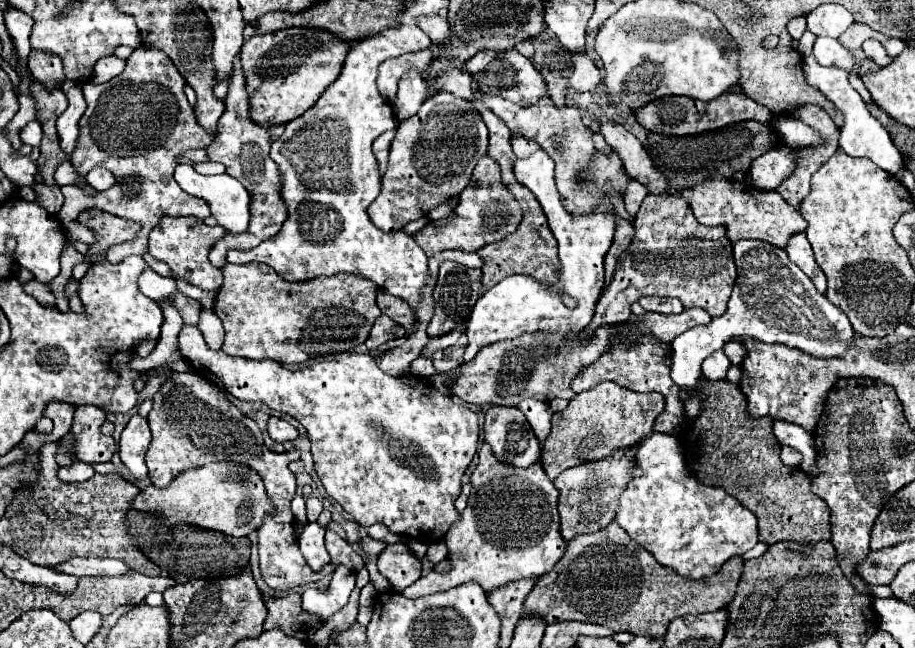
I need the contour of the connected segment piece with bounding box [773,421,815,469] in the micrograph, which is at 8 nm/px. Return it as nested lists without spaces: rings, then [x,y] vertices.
[[[775,421],[773,433],[775,433],[775,437],[783,437],[783,445],[795,447],[803,453],[801,469],[807,469],[807,465],[811,465],[811,461],[815,459],[815,445],[813,445],[813,435],[809,431],[805,431],[803,427],[799,427],[795,423]]]

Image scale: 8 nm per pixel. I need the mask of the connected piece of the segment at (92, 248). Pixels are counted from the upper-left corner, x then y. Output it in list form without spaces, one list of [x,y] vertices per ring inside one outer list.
[[[85,209],[83,213],[79,213],[77,221],[81,225],[87,225],[95,235],[95,243],[89,245],[89,251],[87,251],[87,261],[89,263],[103,261],[105,253],[111,245],[129,241],[139,231],[137,223],[115,217],[115,215],[109,215],[109,213],[99,211],[99,209]]]

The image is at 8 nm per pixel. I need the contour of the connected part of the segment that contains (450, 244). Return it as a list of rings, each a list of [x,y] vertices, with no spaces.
[[[481,157],[477,167],[471,173],[471,181],[467,189],[461,193],[463,207],[457,207],[455,213],[443,221],[429,221],[427,227],[423,227],[419,233],[413,235],[417,245],[427,253],[427,257],[445,251],[445,249],[459,249],[465,253],[479,251],[481,247],[501,241],[509,233],[513,233],[521,221],[521,209],[519,203],[511,197],[511,193],[503,187],[499,177],[499,167],[491,157]]]

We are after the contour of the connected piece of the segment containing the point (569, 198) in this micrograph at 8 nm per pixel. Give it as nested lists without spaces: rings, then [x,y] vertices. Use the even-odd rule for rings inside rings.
[[[485,97],[483,103],[499,115],[511,131],[521,131],[525,137],[535,139],[541,149],[555,161],[555,179],[557,179],[557,191],[561,193],[563,205],[573,215],[591,215],[595,205],[599,205],[603,191],[599,185],[581,179],[581,175],[589,169],[595,157],[595,143],[593,143],[593,129],[585,127],[581,121],[581,113],[575,107],[563,107],[557,109],[553,101],[547,97],[547,101],[539,101],[531,107],[515,105],[503,97]]]

